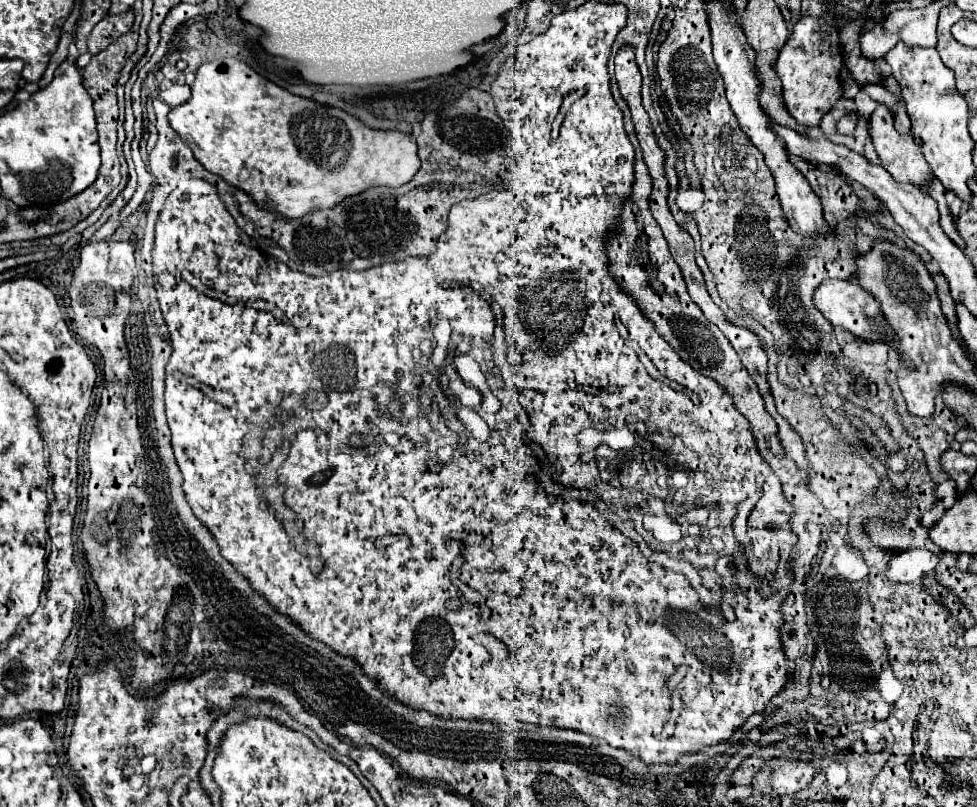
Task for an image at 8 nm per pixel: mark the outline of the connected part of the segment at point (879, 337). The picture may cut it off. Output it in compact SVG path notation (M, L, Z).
M826 280L822 282L814 292L814 306L820 310L820 314L830 320L834 326L842 326L844 330L852 332L854 336L862 340L874 340L874 342L886 342L886 334L890 334L886 320L882 318L878 310L878 302L866 294L860 286L854 286L850 280Z

